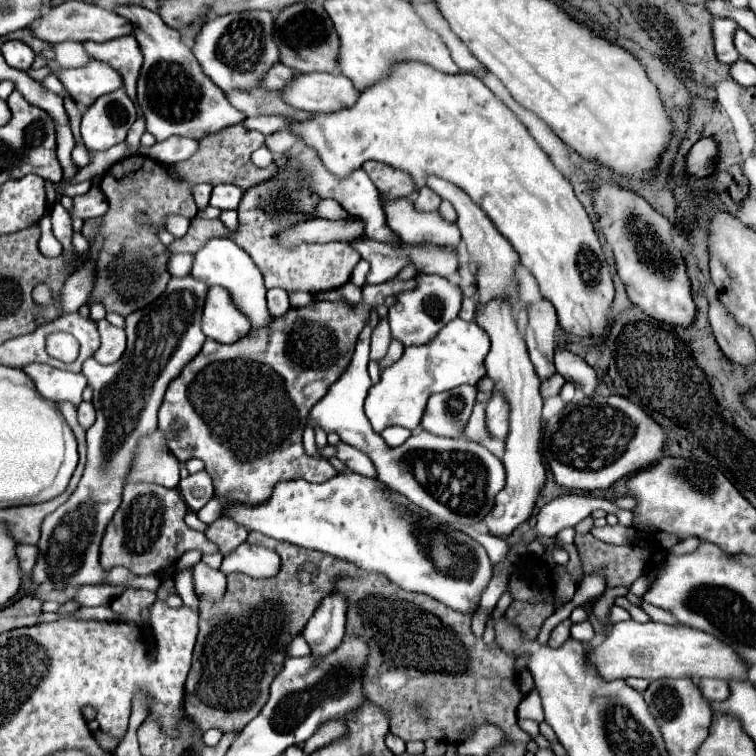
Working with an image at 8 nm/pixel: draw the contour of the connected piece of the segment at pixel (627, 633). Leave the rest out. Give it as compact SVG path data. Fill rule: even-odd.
M618 622L608 628L608 636L604 642L596 644L588 652L588 660L596 664L598 672L606 680L616 678L646 678L646 680L660 680L660 678L718 678L718 680L746 680L748 668L738 652L726 642L714 638L712 634L704 634L702 630L694 630L684 624L658 624L658 622Z

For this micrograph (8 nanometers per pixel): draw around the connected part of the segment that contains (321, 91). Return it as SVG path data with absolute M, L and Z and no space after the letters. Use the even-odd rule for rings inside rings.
M298 74L286 90L280 92L284 102L316 114L338 112L354 106L360 92L342 74Z

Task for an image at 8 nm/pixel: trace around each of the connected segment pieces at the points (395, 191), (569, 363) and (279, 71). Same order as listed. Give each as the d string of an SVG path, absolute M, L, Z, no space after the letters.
M364 162L364 170L374 182L374 186L380 192L380 198L394 200L394 198L404 198L414 192L414 182L410 174L396 170L388 164L382 162Z
M558 346L556 352L554 352L554 366L556 366L556 372L562 374L564 380L578 382L586 396L594 394L596 384L598 384L596 372L580 356L576 356L576 354L568 352L566 348Z
M274 64L270 72L266 72L266 78L262 78L260 86L268 90L282 90L290 78L296 76L296 70L284 66L284 64Z

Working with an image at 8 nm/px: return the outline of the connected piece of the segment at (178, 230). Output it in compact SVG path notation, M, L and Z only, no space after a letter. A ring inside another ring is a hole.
M166 216L166 218L164 218L164 228L166 228L172 236L180 238L180 236L184 236L186 230L190 228L190 220L188 220L188 218L182 218L182 216Z

